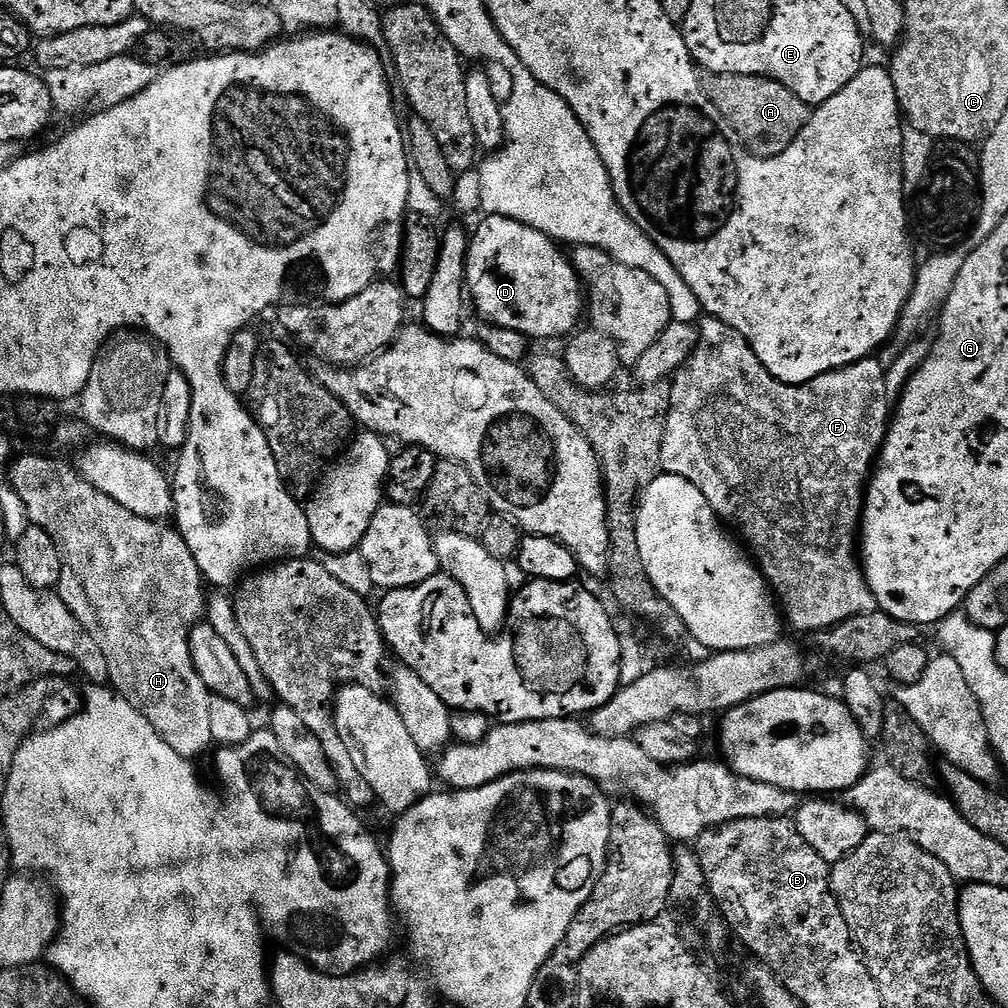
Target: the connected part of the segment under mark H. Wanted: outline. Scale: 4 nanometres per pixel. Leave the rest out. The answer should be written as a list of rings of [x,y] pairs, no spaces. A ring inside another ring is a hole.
[[[17,455],[11,461],[11,468],[12,479],[10,479],[10,485],[21,498],[29,521],[35,527],[46,530],[46,534],[50,534],[50,538],[54,538],[54,546],[58,546],[60,574],[63,577],[62,591],[59,595],[62,598],[62,602],[66,602],[70,614],[74,614],[74,618],[78,618],[78,622],[82,622],[82,626],[88,631],[90,638],[94,638],[94,641],[98,642],[98,647],[102,650],[103,657],[106,658],[106,663],[109,667],[107,683],[114,689],[115,695],[120,696],[130,706],[134,706],[134,710],[140,712],[142,718],[146,718],[146,722],[150,722],[150,726],[154,726],[154,730],[162,738],[162,742],[166,742],[166,746],[170,746],[170,750],[174,750],[174,754],[178,754],[183,760],[195,761],[197,759],[196,756],[202,755],[208,747],[213,747],[214,741],[210,734],[210,702],[212,701],[212,696],[209,693],[206,682],[202,682],[202,678],[198,678],[198,670],[194,670],[194,662],[190,658],[188,635],[192,632],[192,627],[201,623],[206,616],[206,595],[204,596],[206,581],[198,570],[198,562],[194,562],[194,554],[190,550],[190,546],[186,546],[186,542],[180,537],[179,531],[175,527],[159,520],[147,520],[146,518],[138,518],[138,514],[130,514],[130,510],[126,510],[126,506],[118,506],[118,502],[114,502],[114,498],[106,498],[106,494],[102,494],[102,490],[94,490],[94,486],[90,486],[90,482],[86,482],[86,478],[82,478],[80,473],[69,465],[67,468],[66,465],[59,464],[58,461],[51,460],[48,456],[19,457]],[[84,532],[100,532],[96,536],[96,540],[100,545],[97,546],[96,552],[92,552],[88,556],[88,576],[80,576],[84,572]],[[148,619],[156,620],[156,628],[160,632],[164,632],[168,628],[168,644],[164,640],[153,642],[152,648],[160,656],[127,656],[127,652],[144,652],[147,650],[148,640],[144,635],[148,632]],[[135,632],[140,637],[137,640],[132,640],[132,635]]]

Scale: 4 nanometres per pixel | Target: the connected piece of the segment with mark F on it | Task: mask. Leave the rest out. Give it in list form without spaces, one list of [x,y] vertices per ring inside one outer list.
[[[704,318],[698,324],[698,339],[692,355],[683,361],[682,367],[672,380],[670,410],[660,447],[660,466],[667,475],[686,478],[686,482],[698,486],[698,490],[702,490],[706,502],[710,502],[717,517],[725,525],[733,524],[744,535],[743,543],[750,549],[751,559],[763,572],[787,623],[789,620],[794,627],[801,628],[808,634],[815,634],[834,627],[843,620],[854,618],[855,615],[870,614],[877,609],[876,598],[870,590],[868,579],[864,577],[862,560],[858,555],[858,533],[862,528],[868,481],[883,447],[884,437],[888,435],[889,423],[888,384],[884,381],[884,368],[876,358],[859,360],[845,368],[822,374],[805,384],[783,384],[764,369],[762,362],[758,362],[754,350],[748,345],[746,338],[738,334],[738,330],[726,326],[726,322],[721,320]]]

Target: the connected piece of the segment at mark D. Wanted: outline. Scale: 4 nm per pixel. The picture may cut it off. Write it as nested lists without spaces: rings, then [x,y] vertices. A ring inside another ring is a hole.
[[[485,215],[483,219],[484,221],[477,226],[476,232],[474,228],[474,231],[470,236],[470,243],[468,246],[468,271],[466,273],[466,288],[470,293],[471,303],[472,300],[476,303],[477,310],[484,315],[483,319],[489,324],[497,324],[500,328],[509,328],[515,332],[520,332],[523,336],[527,336],[533,341],[548,340],[551,336],[565,335],[564,337],[567,337],[569,334],[575,333],[578,328],[576,323],[579,322],[580,316],[582,320],[582,313],[586,308],[586,296],[582,291],[582,281],[580,279],[580,275],[576,273],[575,268],[572,267],[571,259],[569,259],[567,255],[563,256],[563,254],[559,252],[561,249],[558,247],[557,241],[549,240],[546,234],[542,234],[538,230],[534,230],[530,226],[526,226],[517,220],[490,215]]]

